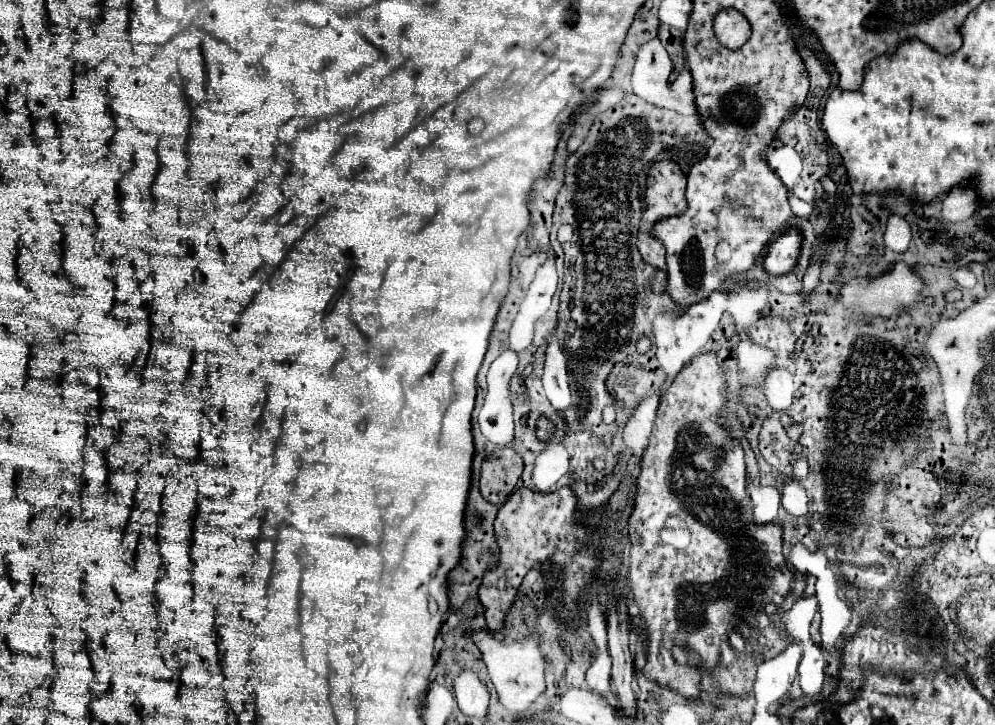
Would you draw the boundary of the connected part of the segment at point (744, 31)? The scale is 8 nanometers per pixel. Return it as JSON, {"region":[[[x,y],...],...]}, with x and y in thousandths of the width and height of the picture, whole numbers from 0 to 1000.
{"region":[[[727,12],[723,21],[719,21],[717,34],[723,59],[733,68],[743,68],[755,48],[751,26],[739,12]]]}

